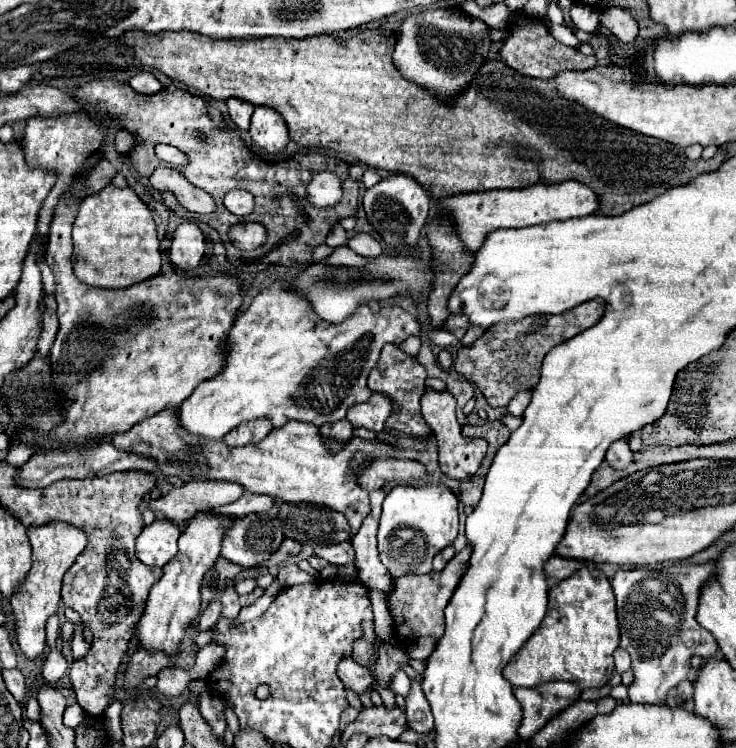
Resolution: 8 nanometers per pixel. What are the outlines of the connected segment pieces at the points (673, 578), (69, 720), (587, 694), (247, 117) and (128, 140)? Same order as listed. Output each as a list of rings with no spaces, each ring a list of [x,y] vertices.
[[[663,562],[655,566],[639,566],[633,570],[619,570],[613,580],[617,598],[617,614],[621,626],[621,648],[631,656],[631,670],[635,674],[629,688],[629,702],[635,704],[665,704],[671,688],[687,680],[693,654],[713,658],[717,654],[715,638],[703,630],[697,620],[699,594],[715,576],[715,564],[687,564]]]
[[[75,703],[66,708],[63,715],[63,722],[67,727],[71,729],[76,729],[78,724],[81,723],[83,716],[84,711],[77,703]]]
[[[607,684],[601,689],[585,689],[580,695],[580,699],[585,701],[598,700],[599,698],[604,698],[605,696],[610,696],[611,687]]]
[[[227,100],[227,108],[229,108],[229,116],[235,122],[235,126],[243,132],[249,130],[249,122],[251,122],[251,114],[253,108],[251,104],[243,102],[243,100]]]
[[[119,130],[117,136],[115,136],[115,140],[113,140],[115,150],[121,152],[121,154],[127,154],[133,148],[133,144],[135,144],[135,140],[133,140],[133,136],[127,130]]]

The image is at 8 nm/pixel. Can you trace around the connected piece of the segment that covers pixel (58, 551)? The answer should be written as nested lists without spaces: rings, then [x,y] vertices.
[[[63,522],[47,524],[27,534],[33,548],[33,568],[29,570],[25,584],[11,598],[11,608],[15,616],[15,632],[17,632],[17,644],[21,652],[25,654],[27,660],[37,660],[45,648],[45,622],[51,614],[57,612],[57,606],[61,600],[63,574],[73,566],[75,558],[87,546],[87,536]]]

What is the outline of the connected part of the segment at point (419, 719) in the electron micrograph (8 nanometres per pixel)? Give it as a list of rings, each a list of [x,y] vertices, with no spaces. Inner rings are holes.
[[[413,682],[411,684],[411,692],[407,696],[407,722],[409,722],[409,728],[415,730],[415,732],[429,732],[433,728],[433,712],[431,712],[431,706],[427,702],[427,698],[423,696],[423,690],[421,690],[421,684]]]

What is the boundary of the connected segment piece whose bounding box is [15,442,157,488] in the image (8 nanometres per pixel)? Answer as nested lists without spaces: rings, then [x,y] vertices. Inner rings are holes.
[[[103,442],[99,448],[91,448],[87,452],[61,452],[61,450],[47,450],[33,454],[23,466],[15,470],[15,484],[21,488],[43,488],[49,486],[61,478],[87,478],[87,476],[107,476],[113,472],[125,472],[125,470],[145,470],[153,472],[157,470],[157,462],[151,456],[141,456],[137,452],[125,452],[117,450],[113,442]]]

